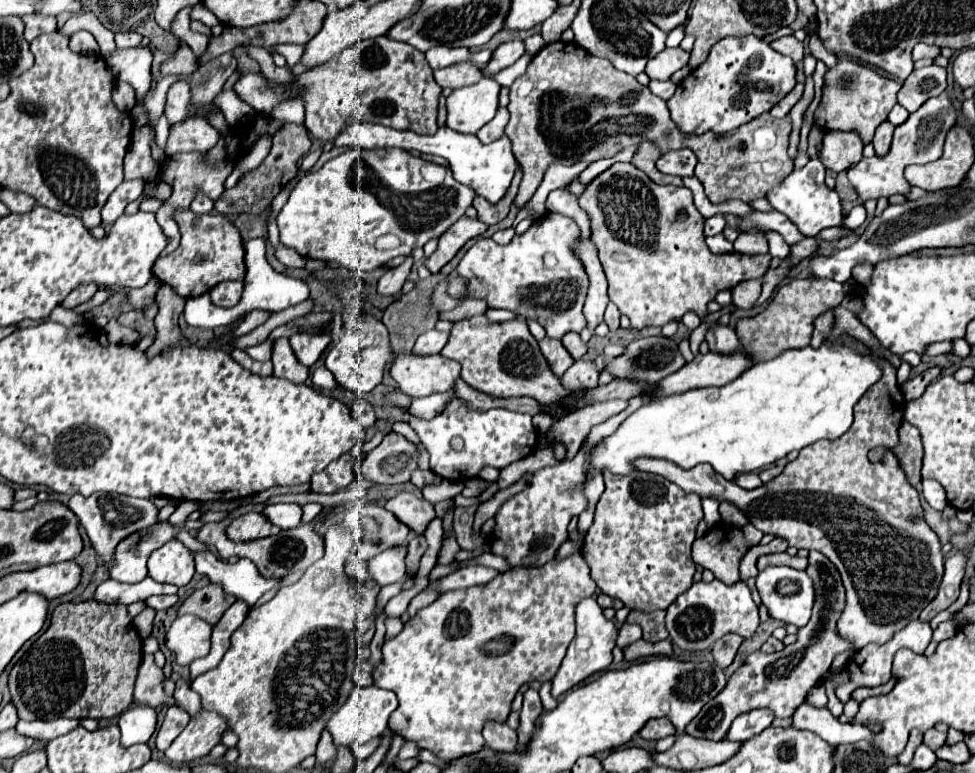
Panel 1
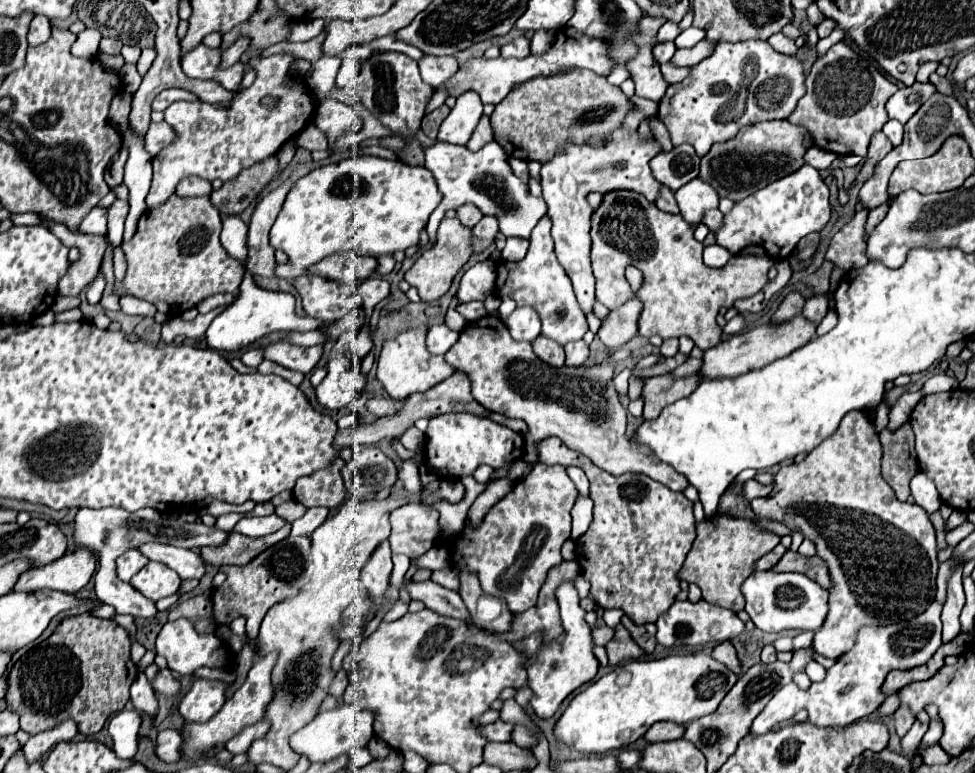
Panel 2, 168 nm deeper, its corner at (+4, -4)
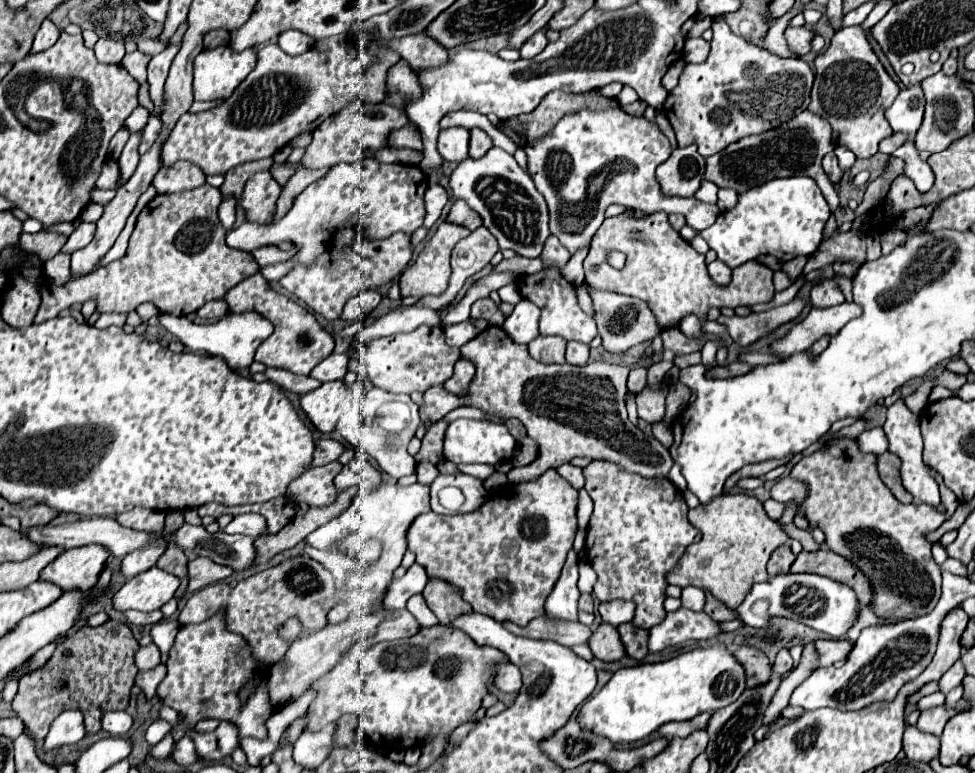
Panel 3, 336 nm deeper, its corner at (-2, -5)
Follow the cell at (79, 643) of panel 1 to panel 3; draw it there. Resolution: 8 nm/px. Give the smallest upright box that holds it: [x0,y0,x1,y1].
[12,620,138,740]

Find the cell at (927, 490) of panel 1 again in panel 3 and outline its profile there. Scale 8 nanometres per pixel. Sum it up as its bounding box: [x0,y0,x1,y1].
[884,400,940,506]

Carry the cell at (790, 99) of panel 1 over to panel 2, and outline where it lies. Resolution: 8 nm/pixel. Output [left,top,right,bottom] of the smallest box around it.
[788,39,898,157]

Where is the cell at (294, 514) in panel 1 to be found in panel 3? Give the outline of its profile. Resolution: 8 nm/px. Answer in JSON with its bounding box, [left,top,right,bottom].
[224,514,268,538]

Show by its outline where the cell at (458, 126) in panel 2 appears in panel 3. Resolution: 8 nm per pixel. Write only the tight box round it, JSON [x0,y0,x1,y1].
[438,126,470,162]

